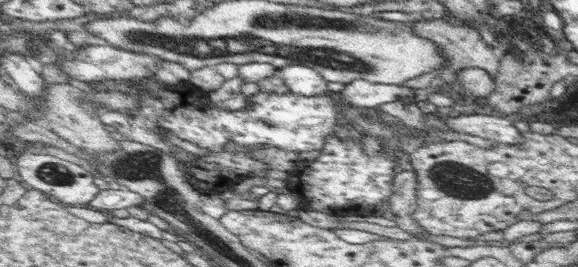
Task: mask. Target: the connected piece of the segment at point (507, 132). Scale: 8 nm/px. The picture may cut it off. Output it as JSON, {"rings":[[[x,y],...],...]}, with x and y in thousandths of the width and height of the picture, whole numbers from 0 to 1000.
{"rings":[[[841,427],[794,431],[770,449],[773,479],[791,498],[810,498],[839,521],[856,524],[867,539],[901,539],[908,509],[874,438]]]}

